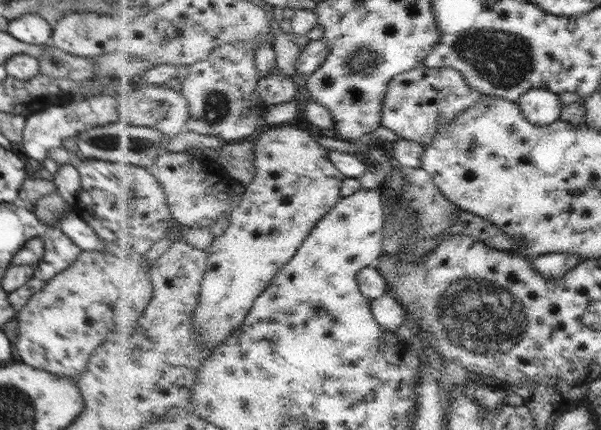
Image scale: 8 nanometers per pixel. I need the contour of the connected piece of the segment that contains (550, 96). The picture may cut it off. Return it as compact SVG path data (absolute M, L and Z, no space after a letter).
M538 88L522 96L519 101L521 110L534 124L549 126L562 118L562 100L546 88Z

